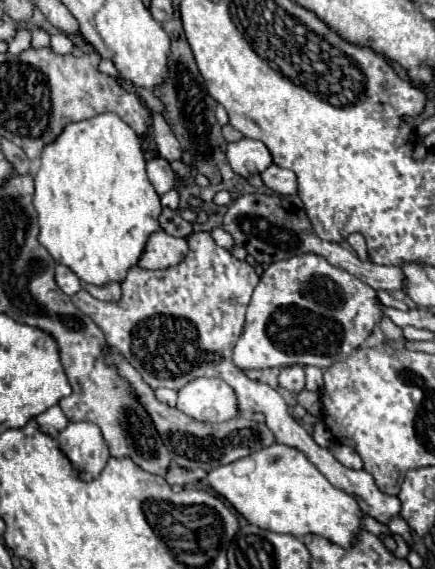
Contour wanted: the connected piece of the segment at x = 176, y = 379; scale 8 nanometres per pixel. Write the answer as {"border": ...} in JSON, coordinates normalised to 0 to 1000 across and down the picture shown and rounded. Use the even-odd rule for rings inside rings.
{"border":[[[437,409],[432,448],[400,469],[340,476],[317,466],[294,473],[290,490],[276,497],[276,529],[225,529],[202,511],[179,511],[166,522],[170,536],[193,547],[234,578],[244,599],[280,620],[299,641],[336,666],[349,684],[386,680],[418,684],[432,670],[464,659],[497,659],[515,666],[547,698],[547,719],[566,729],[607,726],[611,747],[630,761],[634,775],[662,786],[680,786],[708,800],[708,807],[749,835],[749,842],[814,870],[832,898],[864,916],[892,919],[920,902],[920,877],[892,870],[864,856],[860,838],[828,824],[786,821],[754,789],[740,789],[703,761],[703,754],[662,726],[648,694],[598,670],[579,670],[533,638],[533,613],[556,589],[561,550],[593,501],[598,487],[566,459],[547,459],[501,434],[478,409]]]}

